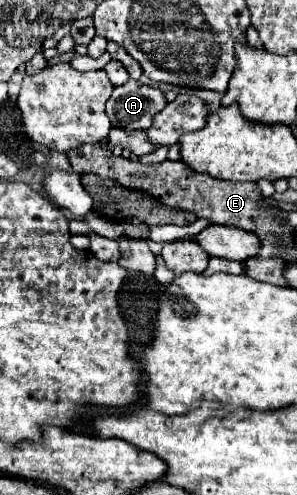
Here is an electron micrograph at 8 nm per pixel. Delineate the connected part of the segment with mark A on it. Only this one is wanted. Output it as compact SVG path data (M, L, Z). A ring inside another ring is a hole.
M126 81L114 87L106 113L114 127L122 129L148 129L152 119L166 107L166 95L162 89L152 85L140 85L140 81Z

